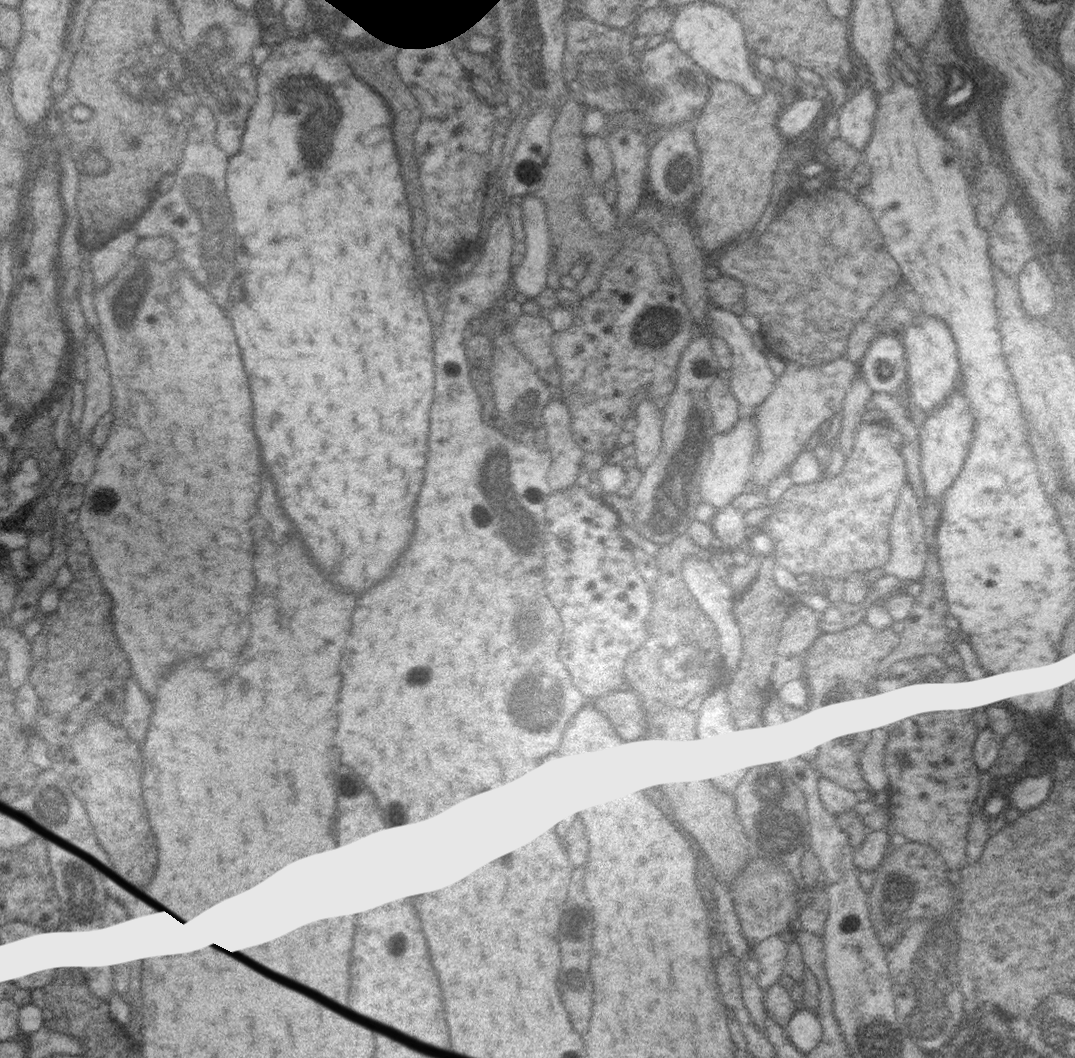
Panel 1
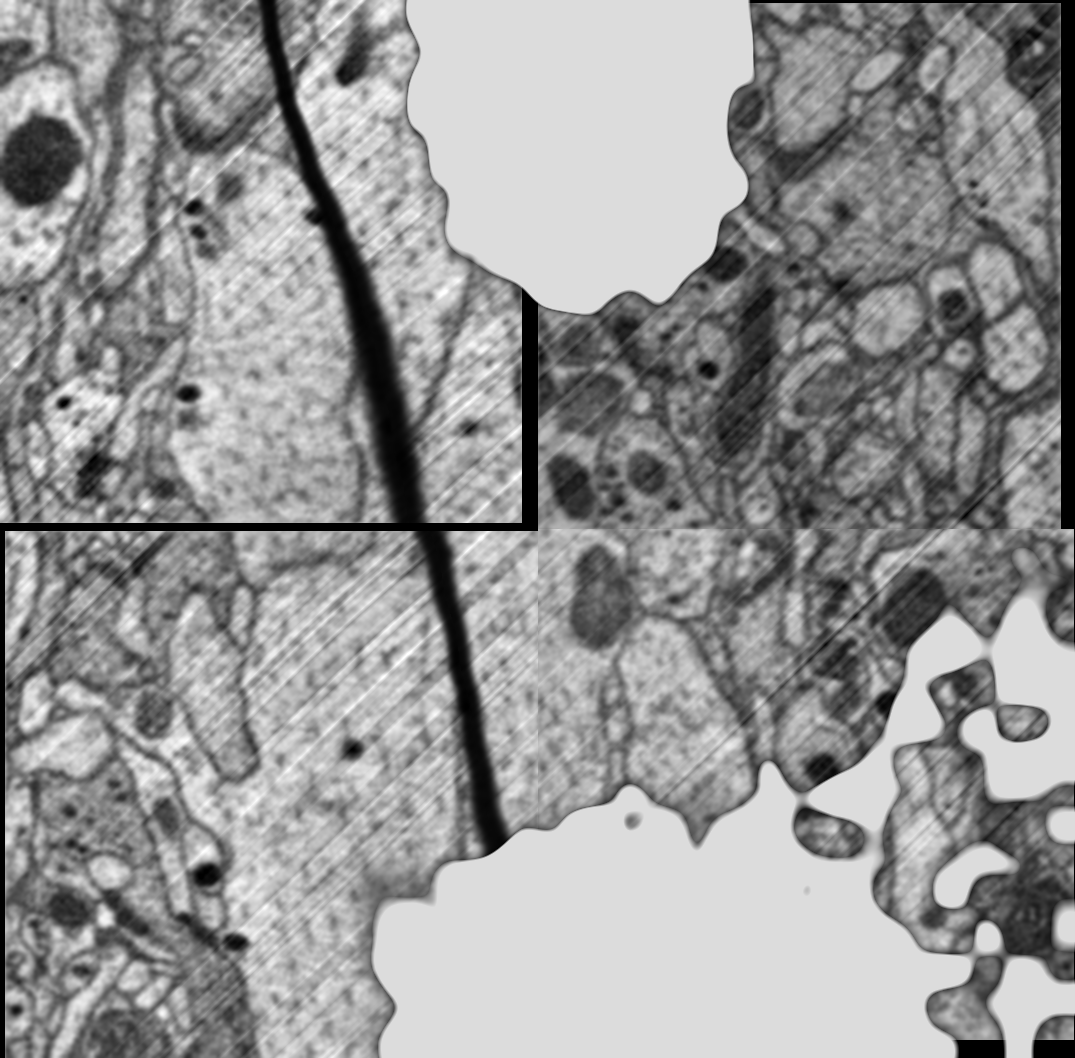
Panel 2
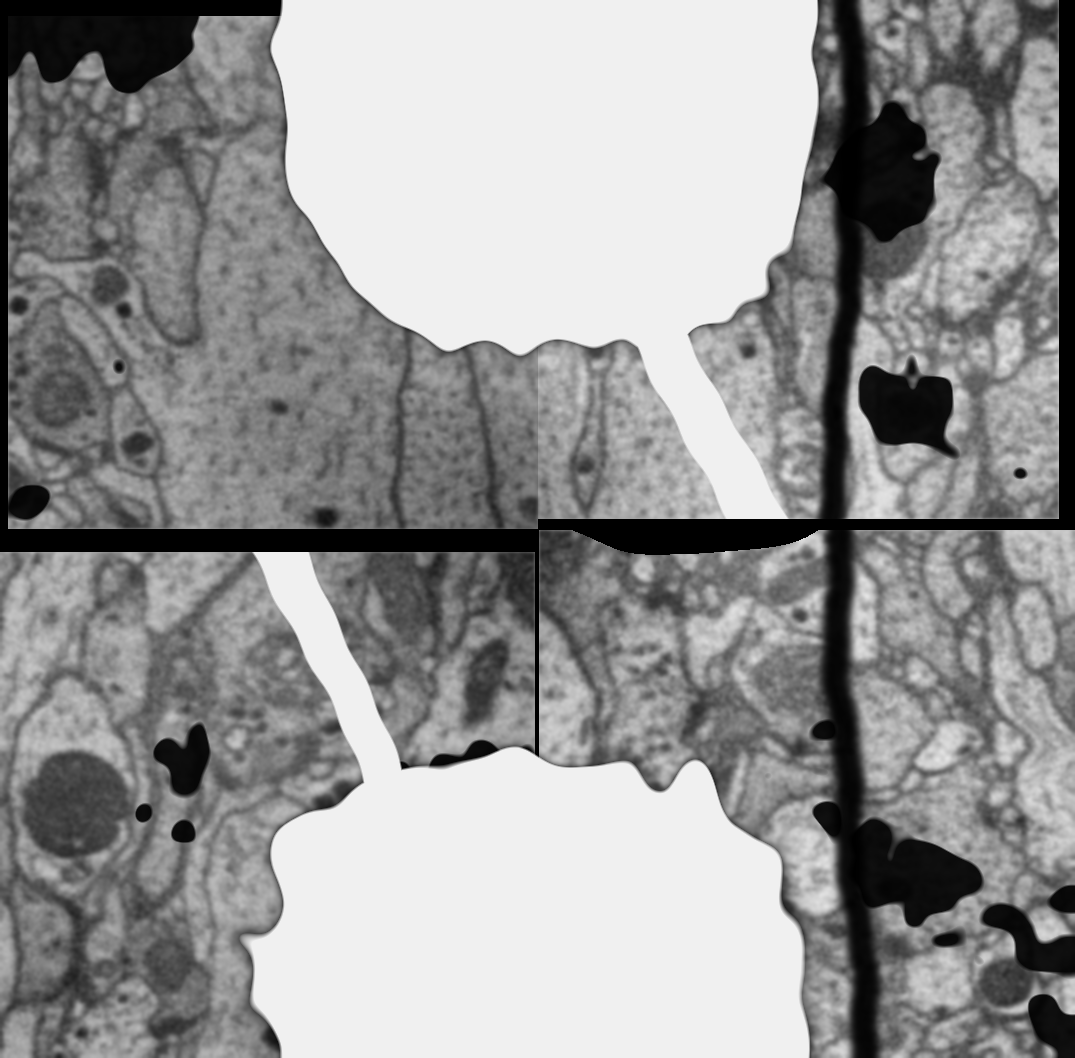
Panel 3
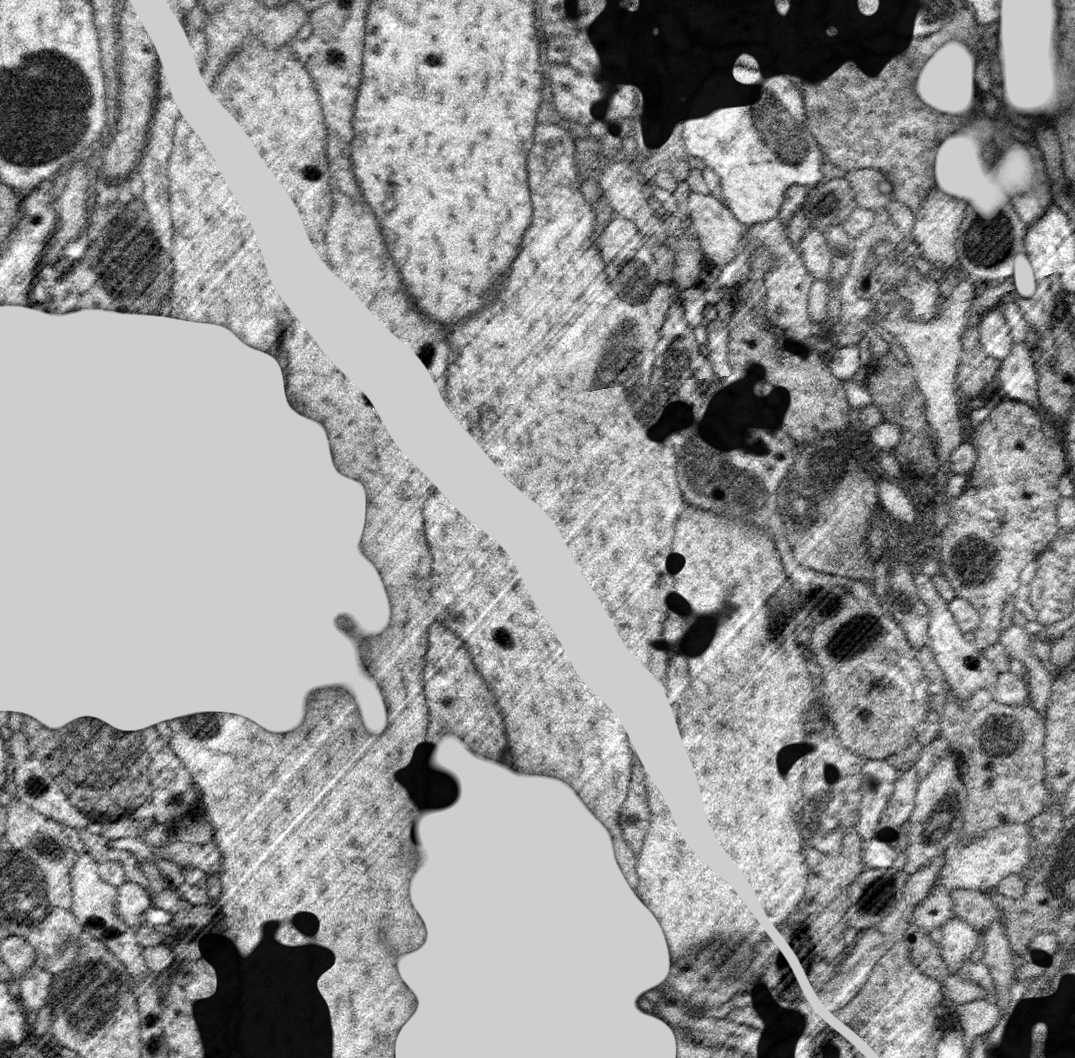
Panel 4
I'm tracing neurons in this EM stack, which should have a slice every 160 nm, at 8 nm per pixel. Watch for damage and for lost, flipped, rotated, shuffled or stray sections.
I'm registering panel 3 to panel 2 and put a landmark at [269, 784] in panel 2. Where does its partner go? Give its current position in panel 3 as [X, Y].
[213, 380]

